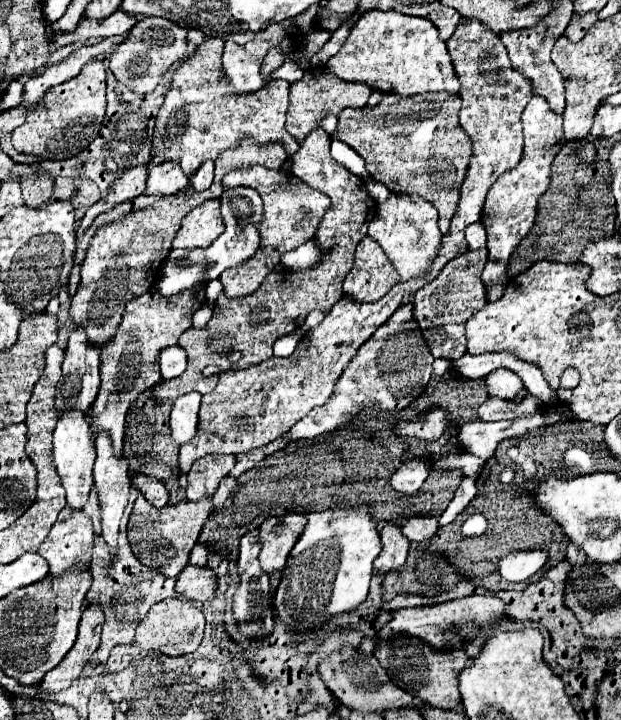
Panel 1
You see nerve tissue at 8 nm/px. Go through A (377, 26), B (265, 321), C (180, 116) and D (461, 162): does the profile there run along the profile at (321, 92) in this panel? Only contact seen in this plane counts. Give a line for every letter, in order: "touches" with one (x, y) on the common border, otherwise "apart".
A: touches (348, 80)
B: touches (308, 133)
C: touches (285, 117)
D: touches (351, 107)

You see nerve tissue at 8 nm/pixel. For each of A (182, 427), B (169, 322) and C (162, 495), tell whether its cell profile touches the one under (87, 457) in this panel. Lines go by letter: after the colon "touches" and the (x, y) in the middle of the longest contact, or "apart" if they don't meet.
A: apart
B: touches (89, 423)
C: apart

